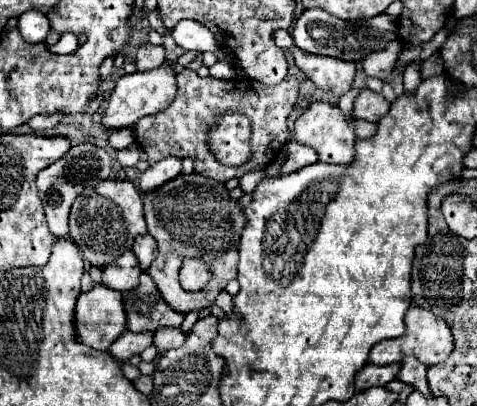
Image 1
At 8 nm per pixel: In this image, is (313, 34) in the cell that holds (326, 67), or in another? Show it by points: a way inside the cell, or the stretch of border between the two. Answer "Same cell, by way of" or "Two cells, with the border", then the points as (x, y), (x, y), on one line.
Two cells, with the border (289, 30), (298, 49), (303, 50), (303, 52), (340, 58), (341, 60), (355, 63)

